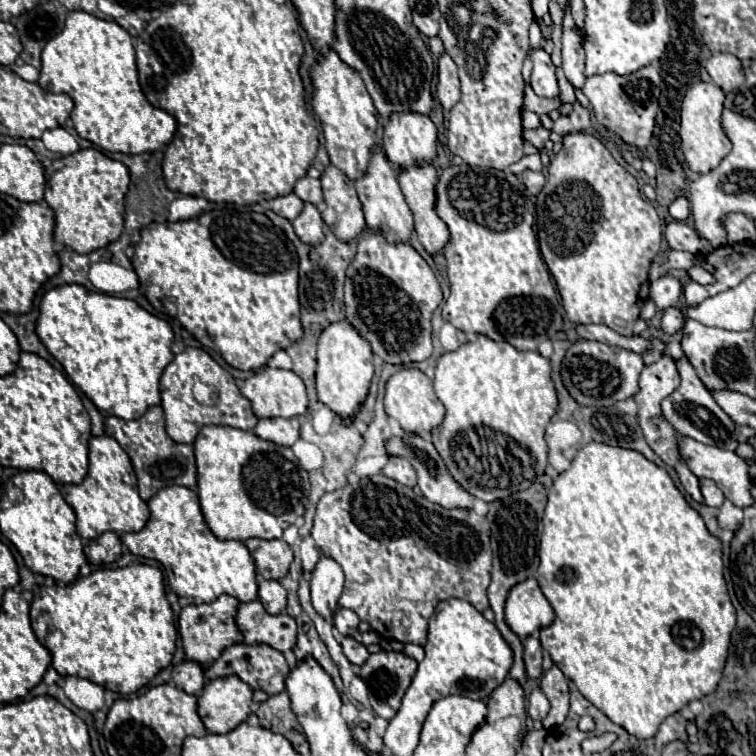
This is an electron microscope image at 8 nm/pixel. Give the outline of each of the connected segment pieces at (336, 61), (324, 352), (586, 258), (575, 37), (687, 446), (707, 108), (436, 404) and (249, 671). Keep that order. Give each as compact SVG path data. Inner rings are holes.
M330 51L326 57L322 57L312 69L312 83L314 83L314 97L312 107L318 113L322 121L322 131L326 139L326 151L330 157L330 163L340 169L350 181L356 181L366 175L372 149L376 147L376 115L374 115L374 103L358 77L354 69L350 69L334 51Z
M346 321L328 325L318 339L318 367L316 367L316 393L318 399L336 413L342 423L350 425L362 409L366 395L370 391L370 381L374 375L372 349Z
M566 133L562 149L548 167L546 185L538 193L536 221L542 225L540 251L556 279L562 307L574 323L602 323L630 337L632 325L648 299L648 269L660 251L662 223L650 201L644 201L638 181L590 133Z
M570 5L564 9L564 21L562 21L562 69L568 77L568 81L578 89L584 87L584 49L582 49L582 37L576 31L576 23L570 13Z
M682 437L680 439L680 453L682 453L684 461L688 463L690 471L696 477L714 479L716 485L722 489L724 497L730 499L736 507L744 509L744 507L754 505L754 497L752 497L752 491L750 491L752 489L752 481L750 481L750 473L748 473L748 463L742 457L738 457L732 451L718 449L718 447L712 447L712 445L704 445L700 441L694 441L692 437Z
M696 83L682 99L680 145L688 167L696 173L708 173L710 169L716 169L722 157L730 153L730 139L726 137L726 133L722 133L722 123L720 123L722 103L724 103L724 91L714 83Z
M400 369L396 375L390 377L386 385L384 407L386 407L386 413L392 419L396 419L406 433L414 433L414 435L430 433L432 429L436 429L442 423L442 417L446 411L444 405L434 395L432 381L418 369Z
M236 643L228 649L224 649L224 653L220 655L220 659L216 659L210 667L206 667L204 675L208 679L216 679L216 677L226 677L226 675L238 675L242 681L246 681L252 689L262 689L268 695L276 695L282 693L286 689L286 673L290 673L290 665L284 659L284 655L276 649L272 649L270 645L246 645L246 643Z

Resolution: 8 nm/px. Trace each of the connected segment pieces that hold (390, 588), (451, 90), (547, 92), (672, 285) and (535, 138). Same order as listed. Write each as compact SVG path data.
M382 473L326 493L316 507L312 539L320 555L332 557L346 575L338 605L354 611L362 621L370 623L372 631L384 639L424 645L428 637L428 621L436 605L450 597L466 599L478 611L488 607L486 589L490 585L492 551L486 517L476 515L472 509L448 511L426 501L426 497L416 495L410 487Z
M448 53L440 55L438 61L438 101L442 103L442 107L448 111L456 105L456 101L460 99L460 81L458 81L458 69L454 65L454 61L450 59Z
M534 51L532 61L534 61L534 69L532 69L530 85L532 85L534 93L538 93L540 97L548 97L548 99L560 97L556 67L554 67L550 55L546 51Z
M664 275L664 277L660 277L660 279L656 279L656 281L650 283L650 299L662 311L668 309L668 307L678 305L680 293L682 293L680 281L674 279L674 277L670 277L670 275Z
M532 131L523 132L524 141L532 143L538 150L543 149L545 142L549 140L549 132Z

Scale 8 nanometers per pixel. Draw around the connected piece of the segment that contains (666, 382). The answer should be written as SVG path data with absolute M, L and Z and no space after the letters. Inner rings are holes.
M662 355L656 363L646 365L640 375L640 391L634 395L638 405L660 405L674 389L680 385L680 375L670 361L670 357Z

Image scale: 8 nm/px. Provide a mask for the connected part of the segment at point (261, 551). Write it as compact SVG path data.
M246 539L244 545L248 547L248 551L252 551L258 575L262 575L264 579L278 579L278 581L286 577L294 555L284 539L272 539L272 541Z

